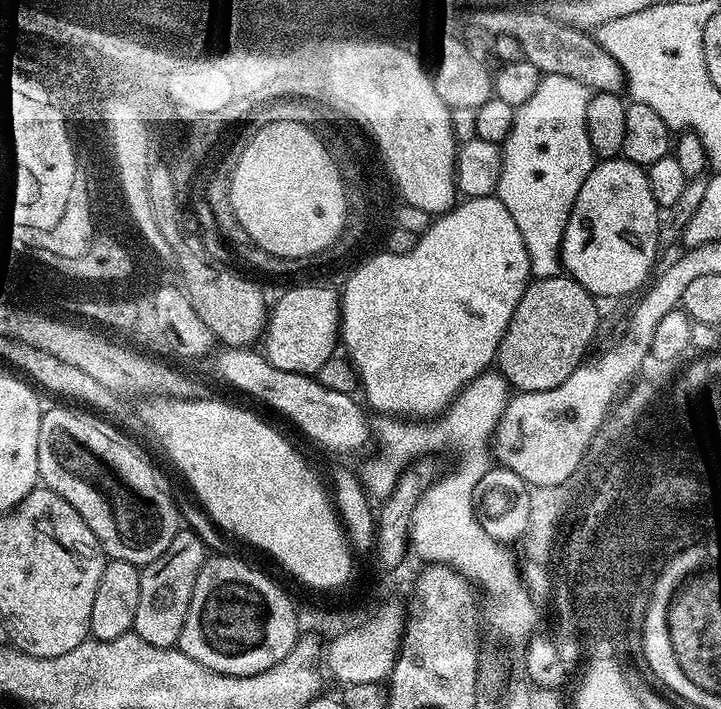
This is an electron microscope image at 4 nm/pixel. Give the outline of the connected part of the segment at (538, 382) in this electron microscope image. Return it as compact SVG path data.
M567 274L533 279L522 294L496 351L495 363L500 375L516 392L541 392L562 386L589 355L588 347L600 324L596 304L597 297Z

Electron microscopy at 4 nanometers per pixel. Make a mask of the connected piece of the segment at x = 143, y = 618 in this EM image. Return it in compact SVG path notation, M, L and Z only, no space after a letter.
M188 526L174 534L174 542L154 562L140 568L138 586L138 614L134 614L134 631L150 646L171 648L179 645L182 622L186 622L186 610L190 610L190 598L194 594L194 582L198 582L198 570L206 559L204 540Z

